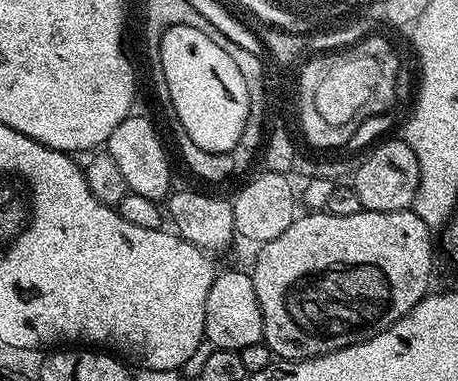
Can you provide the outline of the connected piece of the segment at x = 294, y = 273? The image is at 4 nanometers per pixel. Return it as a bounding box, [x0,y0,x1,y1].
[251,208,433,360]

